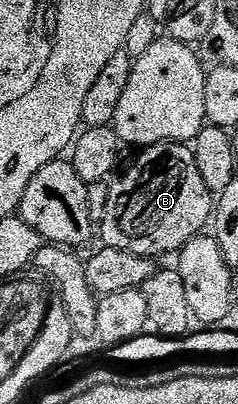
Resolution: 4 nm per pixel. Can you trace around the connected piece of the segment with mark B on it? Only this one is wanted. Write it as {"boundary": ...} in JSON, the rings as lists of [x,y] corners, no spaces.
{"boundary":[[[160,143],[154,144],[153,147],[145,147],[139,152],[140,155],[136,159],[136,164],[117,181],[108,187],[108,202],[104,205],[104,217],[98,223],[98,235],[102,240],[103,246],[113,247],[114,249],[122,249],[126,253],[134,253],[135,255],[146,255],[149,257],[161,257],[160,255],[168,255],[179,252],[181,247],[188,244],[191,239],[197,238],[201,234],[200,231],[204,226],[209,226],[210,220],[214,215],[214,195],[206,189],[206,181],[202,181],[202,173],[198,173],[198,161],[196,160],[196,152],[191,146],[183,143]]]}

